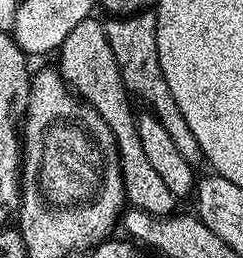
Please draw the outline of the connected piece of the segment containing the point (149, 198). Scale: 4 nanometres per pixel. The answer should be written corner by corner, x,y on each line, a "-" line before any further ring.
97,16
85,18
67,35
67,40
63,40
56,58
55,66
61,71
61,79
78,98
88,102
96,110
115,136
117,155
121,157
121,175
128,205
134,210
151,212
158,216
174,213
178,209
179,200
170,192
167,184
163,184
162,178
155,173
155,168
151,168
151,164
147,162
143,144
139,142
134,103
123,84
115,52
111,52
111,44
107,41
105,22
97,19

